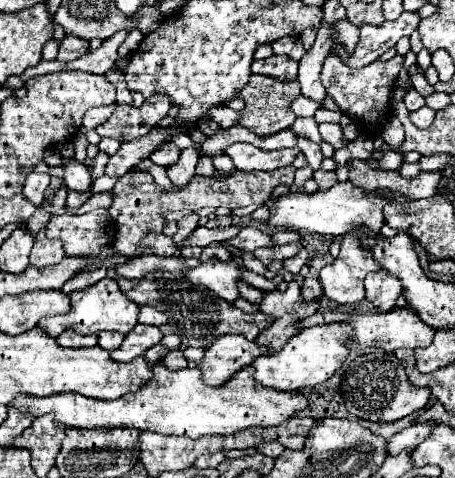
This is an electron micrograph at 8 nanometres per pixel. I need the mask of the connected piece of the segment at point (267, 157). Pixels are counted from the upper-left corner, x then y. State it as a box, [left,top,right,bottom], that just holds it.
[223,143,297,171]

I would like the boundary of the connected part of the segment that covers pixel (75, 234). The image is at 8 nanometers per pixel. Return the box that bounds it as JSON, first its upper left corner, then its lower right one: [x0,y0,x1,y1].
[45,209,115,257]

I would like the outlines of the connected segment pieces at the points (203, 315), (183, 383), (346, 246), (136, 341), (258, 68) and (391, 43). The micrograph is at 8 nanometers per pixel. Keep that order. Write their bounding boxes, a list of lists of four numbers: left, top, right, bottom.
[[117,271,263,347],[13,363,309,439],[319,231,379,303],[111,325,163,363],[251,55,297,81],[343,11,421,69]]

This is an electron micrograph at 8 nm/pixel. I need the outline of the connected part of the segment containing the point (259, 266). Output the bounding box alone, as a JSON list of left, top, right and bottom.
[241,252,267,275]

